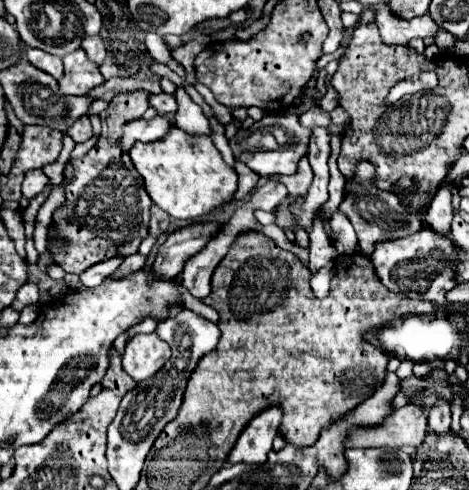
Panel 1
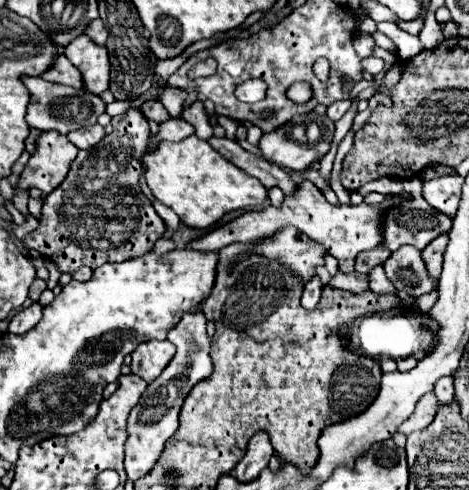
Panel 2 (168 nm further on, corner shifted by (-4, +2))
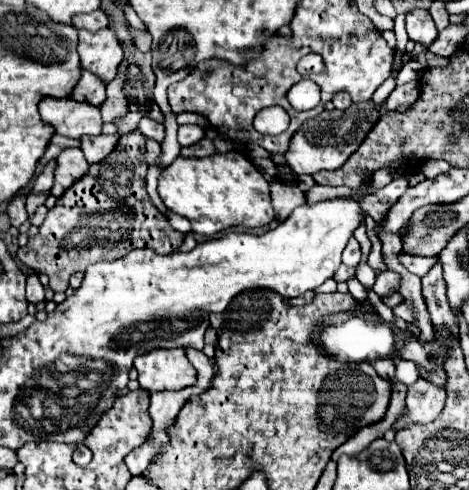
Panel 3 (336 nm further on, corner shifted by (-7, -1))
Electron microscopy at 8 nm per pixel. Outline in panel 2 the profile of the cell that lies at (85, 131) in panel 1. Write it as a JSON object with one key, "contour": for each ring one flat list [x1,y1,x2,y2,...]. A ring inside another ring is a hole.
{"contour":[[93,124,89,128,81,128,81,130,73,130,67,134,67,138,77,146,77,148,93,148,97,142,101,142,101,138,105,136,105,128,101,124]]}

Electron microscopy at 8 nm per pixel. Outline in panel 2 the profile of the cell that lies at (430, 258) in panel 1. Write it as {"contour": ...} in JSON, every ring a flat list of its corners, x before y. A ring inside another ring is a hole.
{"contour":[[409,244,393,252,385,260,383,268,397,292,421,296,437,288,437,278,429,278,429,270,423,264,421,252,417,252,417,248,409,248]]}

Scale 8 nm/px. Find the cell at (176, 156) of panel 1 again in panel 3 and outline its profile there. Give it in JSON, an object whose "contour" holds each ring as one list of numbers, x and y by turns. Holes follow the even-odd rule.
{"contour":[[236,151,204,159,176,157,158,177,158,195,168,209,192,223,192,233,202,237,212,237,236,225,258,229,270,225,274,219,268,181,242,153]]}

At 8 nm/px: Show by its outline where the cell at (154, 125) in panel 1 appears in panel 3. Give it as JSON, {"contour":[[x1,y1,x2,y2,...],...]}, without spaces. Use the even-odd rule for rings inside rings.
{"contour":[[180,125,180,129,178,129,178,143,184,147,194,145,202,137,204,137,204,131,198,125]]}

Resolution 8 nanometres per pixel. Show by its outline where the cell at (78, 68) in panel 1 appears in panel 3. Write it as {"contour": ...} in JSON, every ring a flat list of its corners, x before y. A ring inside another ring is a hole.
{"contour":[[110,27,100,29,96,33,82,29,78,53,82,69,92,71,104,83,110,83,116,77,118,63,122,61,122,47,118,43,116,33,112,33]]}

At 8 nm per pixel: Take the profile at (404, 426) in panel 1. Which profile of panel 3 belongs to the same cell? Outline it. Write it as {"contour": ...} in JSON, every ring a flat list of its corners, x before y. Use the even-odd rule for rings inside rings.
{"contour":[[418,379,414,385,408,387,408,395,406,395,406,407,410,413,396,421,394,431,402,429,406,423,410,425,410,423,434,421,444,409,444,401,446,401,444,387,434,385,426,379]]}

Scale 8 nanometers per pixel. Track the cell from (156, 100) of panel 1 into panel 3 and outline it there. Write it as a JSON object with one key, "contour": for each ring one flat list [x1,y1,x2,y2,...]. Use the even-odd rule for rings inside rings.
{"contour":[[142,117,140,125,138,125,138,131,140,131,144,137,154,139,154,141,158,141,158,143,164,141,164,125,160,125,160,123,156,123,156,121,148,119,148,117]]}

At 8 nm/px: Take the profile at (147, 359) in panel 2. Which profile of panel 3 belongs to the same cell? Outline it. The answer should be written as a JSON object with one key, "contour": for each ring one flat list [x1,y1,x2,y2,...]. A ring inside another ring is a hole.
{"contour":[[152,349,136,357,134,367,140,387,150,393,180,391,196,383,196,369,184,349]]}

